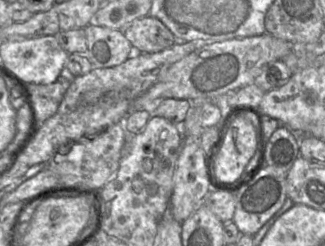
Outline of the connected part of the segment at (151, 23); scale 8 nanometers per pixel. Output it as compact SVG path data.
M144 16L132 21L123 34L142 53L155 53L171 47L177 40L157 18Z

